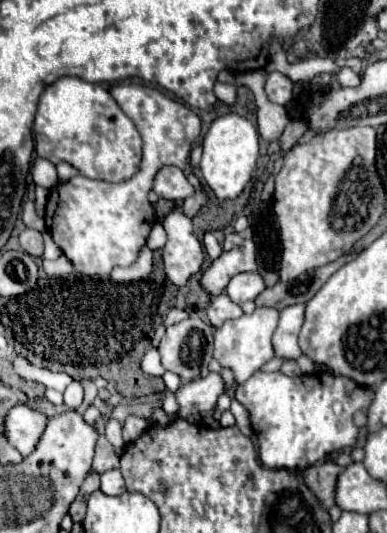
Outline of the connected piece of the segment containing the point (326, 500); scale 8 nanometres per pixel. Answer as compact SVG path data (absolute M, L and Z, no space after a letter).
M327 461L323 465L311 465L305 471L301 471L305 475L307 485L315 491L315 495L327 509L335 505L333 495L335 495L335 487L337 487L337 475L341 475L343 469L345 467Z

